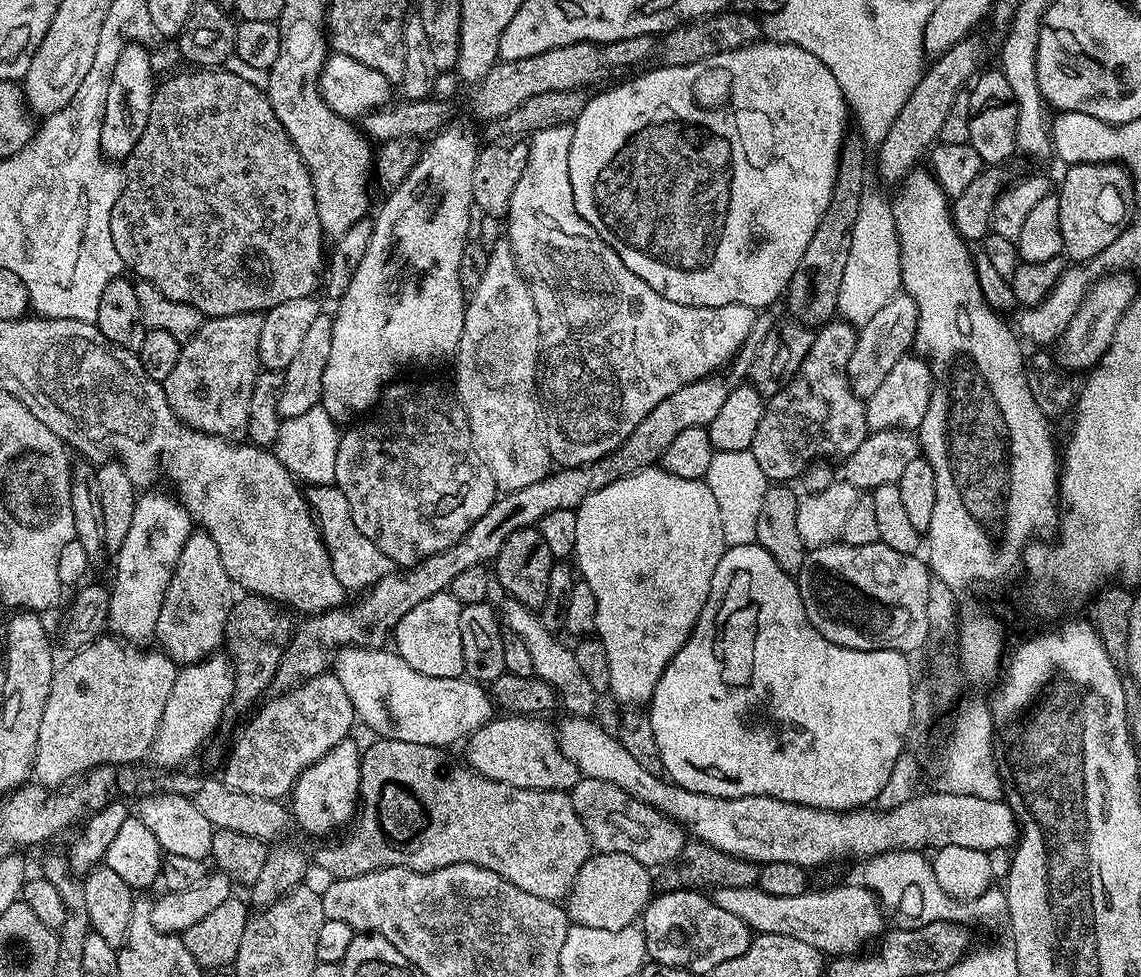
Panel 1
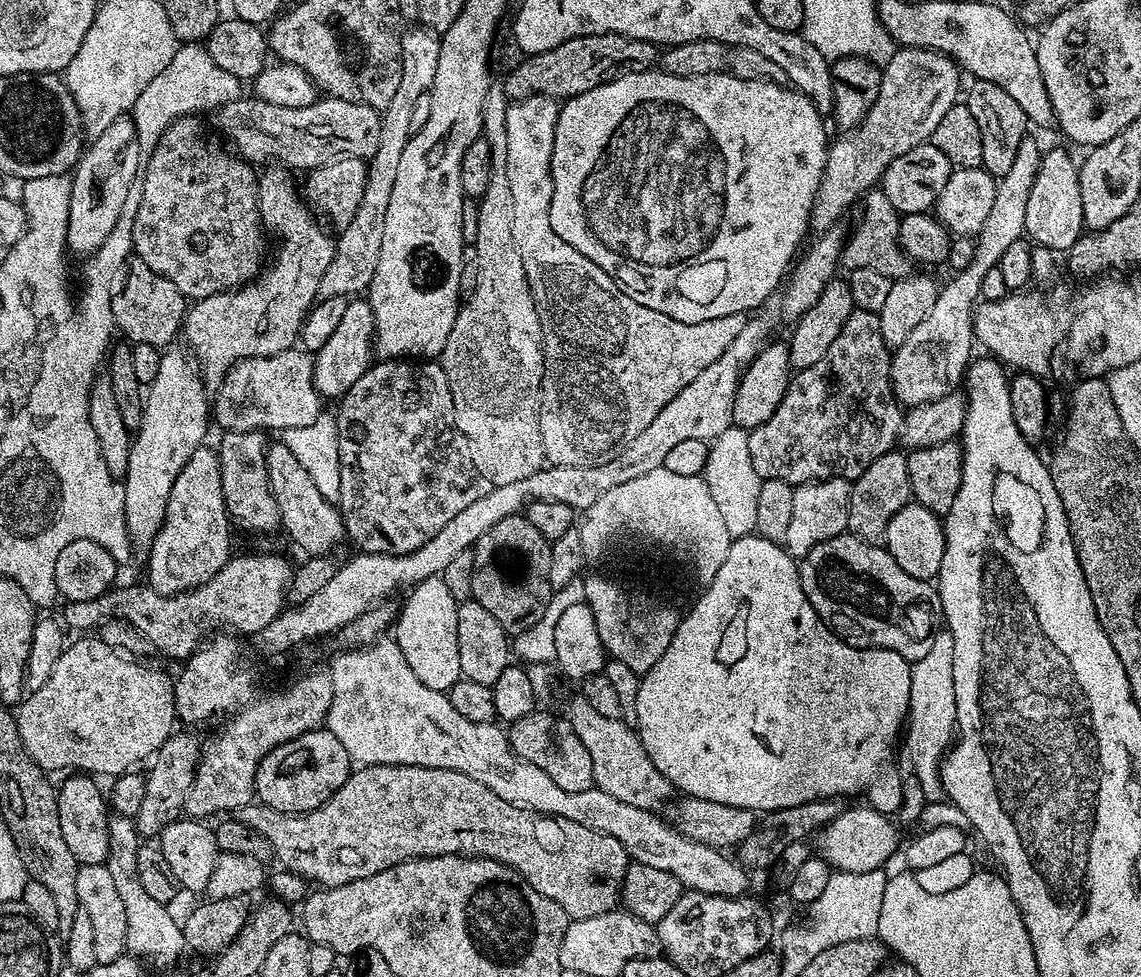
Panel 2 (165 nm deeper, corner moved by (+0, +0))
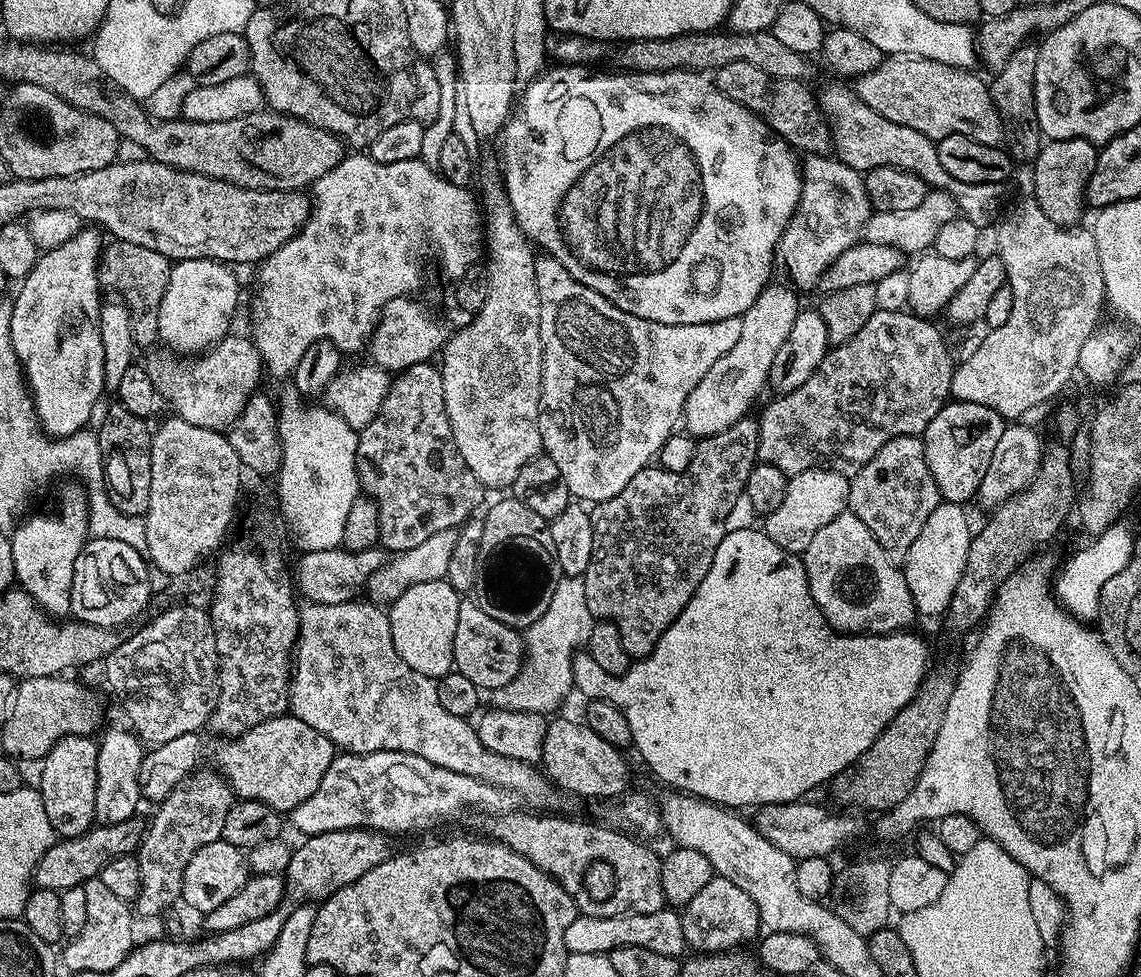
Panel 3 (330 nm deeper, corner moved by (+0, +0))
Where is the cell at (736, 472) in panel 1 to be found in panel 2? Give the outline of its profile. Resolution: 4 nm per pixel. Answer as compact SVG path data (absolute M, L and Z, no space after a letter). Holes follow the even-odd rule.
M729 425L722 434L709 443L707 464L702 478L717 503L718 511L725 521L726 530L733 539L751 535L757 524L758 492L761 489L760 475L750 460L749 431L736 425Z

